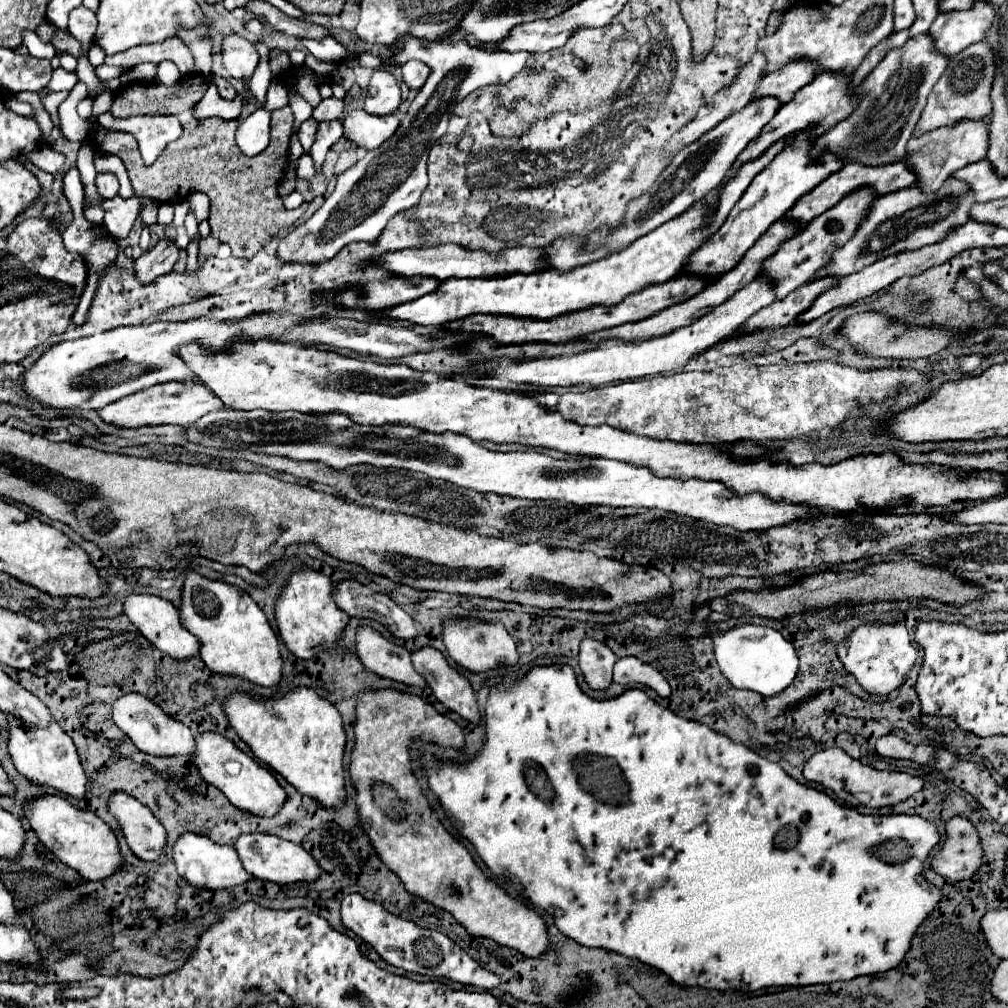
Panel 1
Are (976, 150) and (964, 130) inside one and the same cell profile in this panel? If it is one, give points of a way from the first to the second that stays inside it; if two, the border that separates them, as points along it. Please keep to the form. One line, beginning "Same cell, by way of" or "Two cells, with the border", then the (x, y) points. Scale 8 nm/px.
Same cell, by way of (974, 140)

